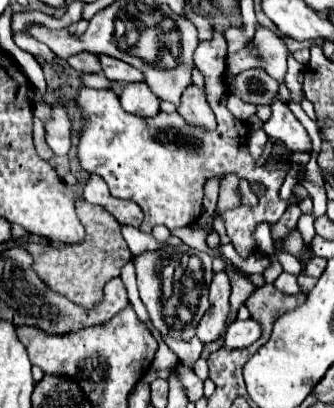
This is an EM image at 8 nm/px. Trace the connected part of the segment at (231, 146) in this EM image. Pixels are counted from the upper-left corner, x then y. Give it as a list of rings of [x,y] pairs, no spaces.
[[[216,30],[214,38],[210,42],[198,44],[194,52],[194,62],[198,60],[198,69],[205,80],[207,101],[210,108],[216,114],[218,128],[208,132],[202,128],[196,128],[184,118],[174,114],[156,114],[154,118],[138,118],[122,110],[118,96],[114,90],[94,90],[94,88],[82,88],[78,96],[78,106],[86,114],[86,128],[80,136],[78,144],[78,158],[80,166],[90,172],[104,178],[104,182],[110,188],[110,194],[114,198],[128,198],[134,200],[142,212],[144,222],[140,226],[142,232],[152,232],[154,226],[166,226],[166,228],[182,228],[198,220],[202,210],[202,198],[204,198],[204,184],[210,178],[236,174],[240,180],[248,180],[248,184],[264,186],[264,194],[258,196],[256,206],[244,206],[220,212],[220,218],[224,220],[226,234],[238,252],[240,258],[248,258],[252,254],[258,254],[258,246],[254,240],[254,230],[258,224],[268,222],[274,224],[280,220],[280,216],[286,212],[288,206],[300,204],[300,198],[290,196],[290,200],[280,200],[280,186],[286,178],[284,168],[268,170],[254,162],[252,154],[248,152],[246,138],[248,138],[248,122],[242,122],[232,116],[232,112],[226,108],[228,100],[228,86],[222,80],[226,69],[226,40]]]

